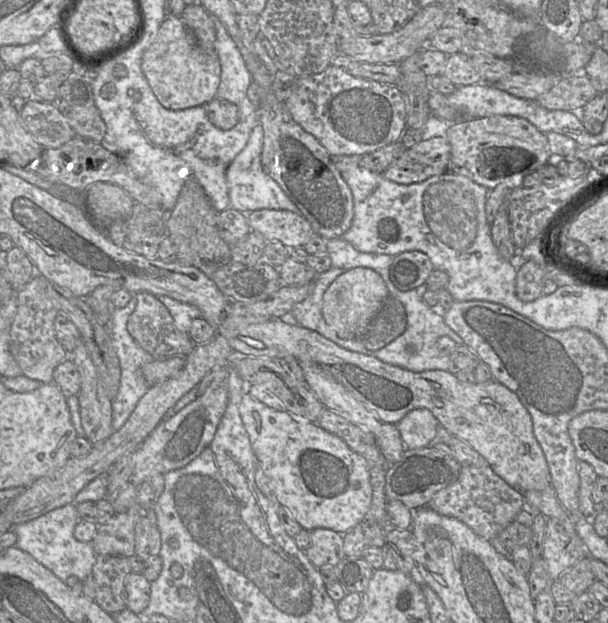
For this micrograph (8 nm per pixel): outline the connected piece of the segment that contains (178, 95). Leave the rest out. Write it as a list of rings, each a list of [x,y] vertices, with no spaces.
[[[166,16],[156,38],[143,54],[142,70],[156,98],[165,108],[182,110],[205,106],[217,97],[221,80],[219,58],[215,50],[199,46],[180,16]]]

